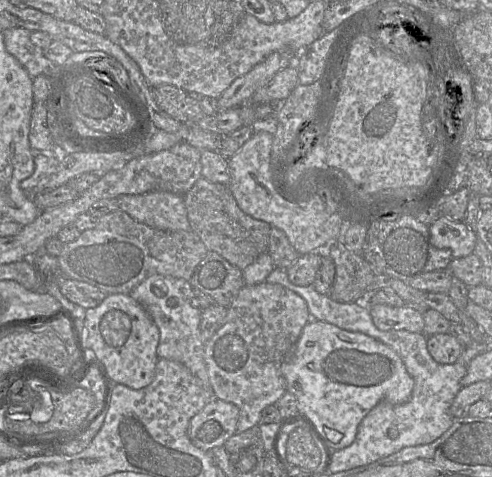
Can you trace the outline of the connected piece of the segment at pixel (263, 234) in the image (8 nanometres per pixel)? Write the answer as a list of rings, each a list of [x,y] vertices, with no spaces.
[[[200,177],[183,198],[190,228],[199,236],[208,251],[217,252],[240,270],[267,252],[271,225],[244,213],[232,195],[229,185],[213,183]]]

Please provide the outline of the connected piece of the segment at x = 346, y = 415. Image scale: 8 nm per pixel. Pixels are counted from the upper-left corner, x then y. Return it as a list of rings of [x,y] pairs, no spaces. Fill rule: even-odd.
[[[310,320],[281,364],[286,391],[297,399],[297,416],[308,420],[332,450],[349,446],[362,419],[380,402],[406,403],[414,380],[401,358],[384,343],[359,332]]]

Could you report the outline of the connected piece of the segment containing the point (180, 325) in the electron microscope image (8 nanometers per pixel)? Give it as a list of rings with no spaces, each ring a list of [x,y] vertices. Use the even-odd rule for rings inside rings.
[[[153,275],[136,286],[130,296],[140,303],[150,315],[160,332],[158,358],[174,360],[185,365],[205,387],[210,387],[204,360],[205,343],[200,331],[202,310],[195,305],[190,282],[171,276]]]

